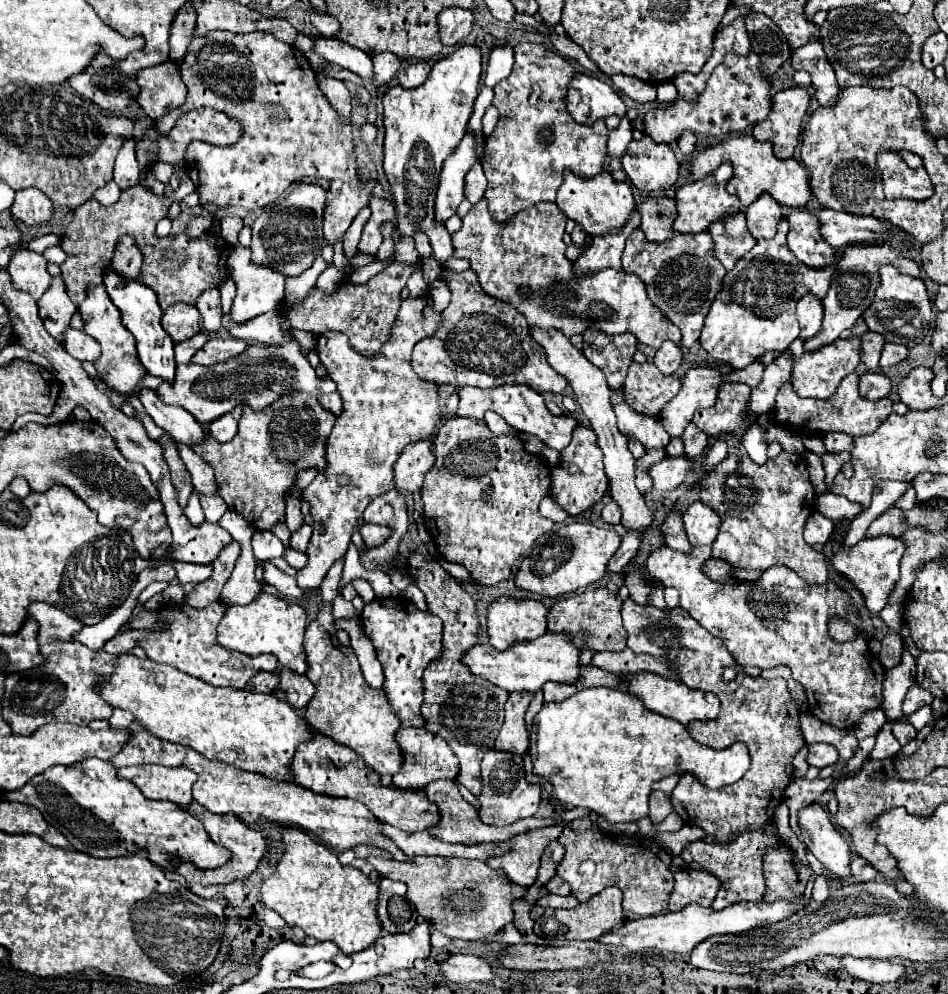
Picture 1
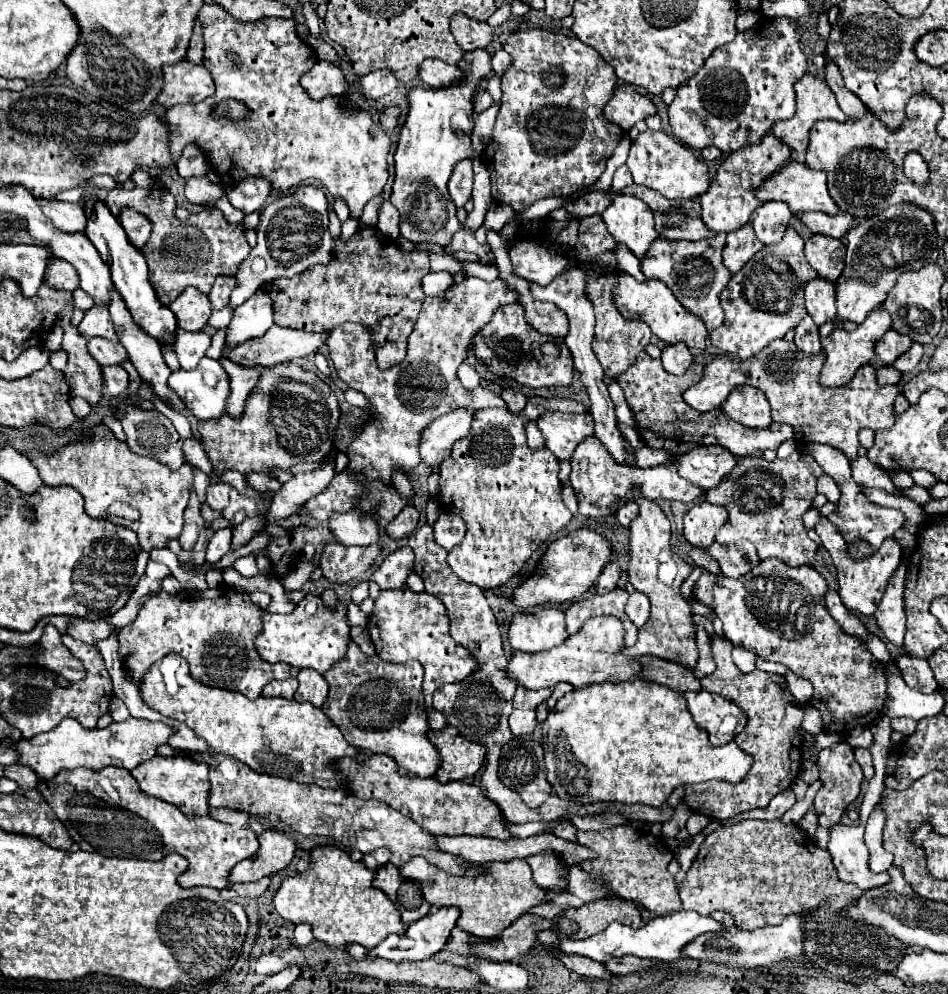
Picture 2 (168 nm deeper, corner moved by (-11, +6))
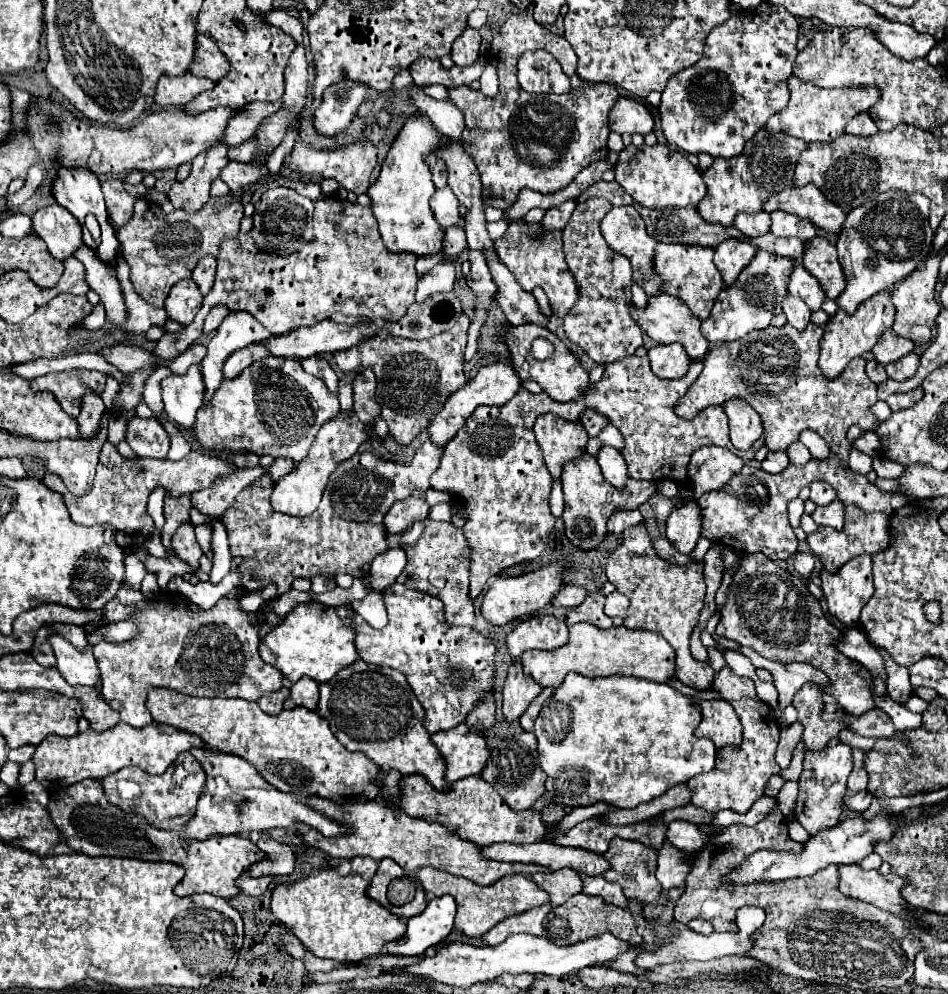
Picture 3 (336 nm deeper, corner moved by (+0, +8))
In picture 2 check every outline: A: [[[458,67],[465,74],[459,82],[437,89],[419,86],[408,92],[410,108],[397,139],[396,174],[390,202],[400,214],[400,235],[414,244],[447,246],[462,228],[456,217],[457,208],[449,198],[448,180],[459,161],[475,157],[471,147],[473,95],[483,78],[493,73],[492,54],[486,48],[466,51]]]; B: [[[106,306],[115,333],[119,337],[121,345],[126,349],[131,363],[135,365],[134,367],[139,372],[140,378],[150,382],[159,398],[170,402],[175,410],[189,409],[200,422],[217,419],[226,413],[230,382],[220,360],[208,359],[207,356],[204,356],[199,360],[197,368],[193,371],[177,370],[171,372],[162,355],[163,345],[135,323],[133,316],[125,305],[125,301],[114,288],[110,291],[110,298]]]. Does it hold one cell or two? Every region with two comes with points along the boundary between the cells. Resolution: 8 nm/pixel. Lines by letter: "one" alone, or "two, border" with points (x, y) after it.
A: one
B: two, border (171, 372), (166, 381), (167, 385), (178, 396), (184, 407)

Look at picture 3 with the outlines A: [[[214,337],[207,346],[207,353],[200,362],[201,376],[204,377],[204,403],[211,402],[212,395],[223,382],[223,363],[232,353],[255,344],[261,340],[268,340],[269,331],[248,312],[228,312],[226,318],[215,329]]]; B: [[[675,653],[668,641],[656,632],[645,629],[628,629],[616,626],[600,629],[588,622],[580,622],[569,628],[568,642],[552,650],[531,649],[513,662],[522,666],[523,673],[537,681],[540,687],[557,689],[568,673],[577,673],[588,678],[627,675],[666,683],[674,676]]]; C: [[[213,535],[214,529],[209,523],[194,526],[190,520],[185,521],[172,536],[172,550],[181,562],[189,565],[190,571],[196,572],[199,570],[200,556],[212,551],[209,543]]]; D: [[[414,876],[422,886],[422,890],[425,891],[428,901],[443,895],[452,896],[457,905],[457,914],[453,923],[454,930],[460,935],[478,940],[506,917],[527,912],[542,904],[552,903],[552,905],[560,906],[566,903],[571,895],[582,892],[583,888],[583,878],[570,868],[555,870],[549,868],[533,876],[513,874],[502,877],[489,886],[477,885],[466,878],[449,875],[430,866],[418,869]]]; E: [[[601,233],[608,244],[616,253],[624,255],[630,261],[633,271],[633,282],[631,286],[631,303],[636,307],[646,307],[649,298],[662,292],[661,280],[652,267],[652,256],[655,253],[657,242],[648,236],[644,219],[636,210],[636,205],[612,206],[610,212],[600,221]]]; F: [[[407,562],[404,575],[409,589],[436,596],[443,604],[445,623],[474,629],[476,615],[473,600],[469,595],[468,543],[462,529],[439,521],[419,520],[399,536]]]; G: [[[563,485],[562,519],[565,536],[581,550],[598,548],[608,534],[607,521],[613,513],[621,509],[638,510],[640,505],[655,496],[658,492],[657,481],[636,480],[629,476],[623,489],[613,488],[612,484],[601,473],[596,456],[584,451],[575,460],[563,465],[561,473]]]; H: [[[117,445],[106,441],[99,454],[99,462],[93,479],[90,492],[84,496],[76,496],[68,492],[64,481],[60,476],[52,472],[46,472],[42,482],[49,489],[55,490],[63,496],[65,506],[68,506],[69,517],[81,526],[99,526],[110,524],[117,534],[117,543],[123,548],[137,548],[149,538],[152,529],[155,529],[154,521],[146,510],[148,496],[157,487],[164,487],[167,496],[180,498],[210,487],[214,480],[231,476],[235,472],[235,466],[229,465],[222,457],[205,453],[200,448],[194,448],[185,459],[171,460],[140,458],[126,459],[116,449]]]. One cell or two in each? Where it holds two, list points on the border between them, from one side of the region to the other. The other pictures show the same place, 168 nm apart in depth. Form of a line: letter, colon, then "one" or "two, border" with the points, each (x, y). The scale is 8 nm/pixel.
A: one
B: one
C: two, border (195, 526), (195, 539), (203, 552)
D: two, border (531, 876), (547, 894), (549, 902)
E: two, border (632, 282), (635, 282), (648, 298)
F: two, border (425, 520), (423, 531), (418, 538), (411, 544), (401, 545)
G: one
H: one

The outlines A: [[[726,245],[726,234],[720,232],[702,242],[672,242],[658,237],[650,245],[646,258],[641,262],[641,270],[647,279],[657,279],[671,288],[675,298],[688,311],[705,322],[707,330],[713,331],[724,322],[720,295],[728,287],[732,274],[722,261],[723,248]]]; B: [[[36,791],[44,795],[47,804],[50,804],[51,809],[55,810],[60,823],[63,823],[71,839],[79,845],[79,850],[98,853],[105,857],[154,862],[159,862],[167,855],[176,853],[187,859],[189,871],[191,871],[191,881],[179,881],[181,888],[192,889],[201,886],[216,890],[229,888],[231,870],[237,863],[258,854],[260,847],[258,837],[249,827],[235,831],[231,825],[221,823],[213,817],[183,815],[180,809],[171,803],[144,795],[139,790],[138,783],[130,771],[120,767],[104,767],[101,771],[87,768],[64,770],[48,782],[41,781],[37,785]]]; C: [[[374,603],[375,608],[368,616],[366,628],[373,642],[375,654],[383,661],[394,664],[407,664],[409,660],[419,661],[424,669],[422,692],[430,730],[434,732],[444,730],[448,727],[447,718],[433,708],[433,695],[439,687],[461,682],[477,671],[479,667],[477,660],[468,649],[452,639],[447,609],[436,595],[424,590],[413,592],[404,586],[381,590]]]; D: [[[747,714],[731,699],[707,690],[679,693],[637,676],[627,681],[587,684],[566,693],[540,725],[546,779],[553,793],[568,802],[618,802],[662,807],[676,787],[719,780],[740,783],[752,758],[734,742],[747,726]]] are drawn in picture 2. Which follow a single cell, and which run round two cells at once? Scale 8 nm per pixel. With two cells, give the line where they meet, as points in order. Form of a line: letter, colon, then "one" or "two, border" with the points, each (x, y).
A: one
B: one
C: one
D: two, border (683, 694), (688, 712), (707, 733), (712, 744), (733, 741)

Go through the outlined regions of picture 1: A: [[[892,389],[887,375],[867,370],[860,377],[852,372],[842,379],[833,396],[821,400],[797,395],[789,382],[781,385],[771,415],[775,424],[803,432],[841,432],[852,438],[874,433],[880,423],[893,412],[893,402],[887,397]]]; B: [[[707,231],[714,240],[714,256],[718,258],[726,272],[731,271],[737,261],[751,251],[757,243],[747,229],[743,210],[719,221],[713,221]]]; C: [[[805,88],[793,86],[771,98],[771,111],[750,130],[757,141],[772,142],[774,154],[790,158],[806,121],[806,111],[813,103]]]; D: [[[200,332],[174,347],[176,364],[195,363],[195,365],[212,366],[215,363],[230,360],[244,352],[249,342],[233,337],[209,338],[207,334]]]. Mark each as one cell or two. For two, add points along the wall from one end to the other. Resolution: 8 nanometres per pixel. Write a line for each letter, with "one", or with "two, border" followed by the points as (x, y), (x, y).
A: two, border (859, 377), (858, 393), (863, 398), (876, 400), (886, 396)
B: one
C: one
D: two, border (209, 338), (191, 357), (191, 362)

